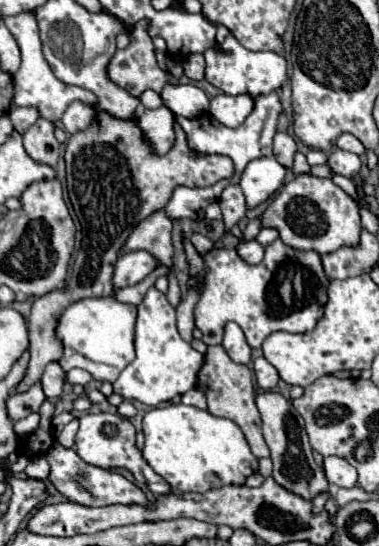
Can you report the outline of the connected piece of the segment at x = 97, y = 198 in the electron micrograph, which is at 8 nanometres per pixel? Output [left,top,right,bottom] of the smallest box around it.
[18,113,234,391]

